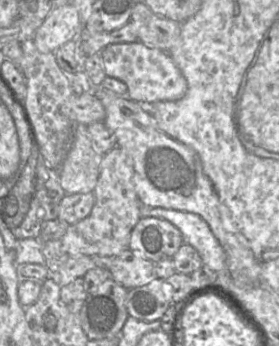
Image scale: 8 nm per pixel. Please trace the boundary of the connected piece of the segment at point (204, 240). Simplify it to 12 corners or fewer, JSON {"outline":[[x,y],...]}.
{"outline":[[141,203],[141,218],[170,221],[204,266],[227,273],[226,252],[198,214]]}

